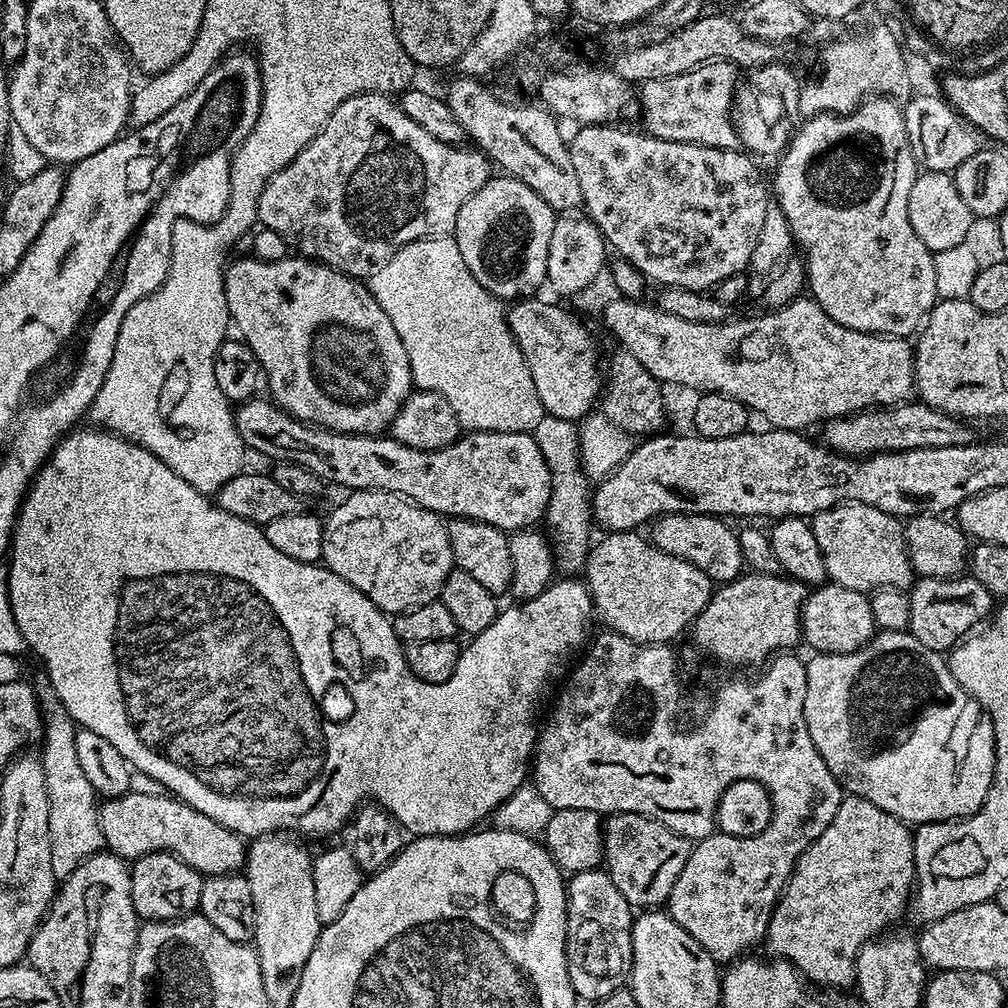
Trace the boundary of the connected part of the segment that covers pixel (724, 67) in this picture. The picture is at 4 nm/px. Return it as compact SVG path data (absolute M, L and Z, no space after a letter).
M712 60L708 64L699 64L686 74L678 74L665 80L645 80L638 88L638 104L644 107L643 131L650 136L663 140L682 140L685 144L705 144L707 148L741 147L737 121L734 119L734 97L738 87L738 69L735 64L725 60Z

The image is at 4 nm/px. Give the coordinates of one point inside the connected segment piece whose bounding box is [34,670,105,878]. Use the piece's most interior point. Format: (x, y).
(75, 832)

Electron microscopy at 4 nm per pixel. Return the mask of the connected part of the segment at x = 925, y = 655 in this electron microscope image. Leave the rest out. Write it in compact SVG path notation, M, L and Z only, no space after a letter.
M877 631L868 643L863 644L857 652L850 654L816 654L807 661L808 669L806 670L806 702L804 703L804 713L806 714L806 726L810 730L810 738L814 742L814 746L818 750L818 754L822 754L822 762L826 762L826 766L830 770L830 774L834 774L834 778L840 783L841 789L845 793L861 796L870 802L874 802L874 806L878 806L882 810L886 810L894 818L903 820L909 826L919 826L922 824L940 824L944 820L962 820L965 816L973 816L974 813L984 804L984 799L988 796L988 791L992 785L992 775L996 769L996 739L992 737L992 719L987 714L982 714L980 703L975 700L965 688L960 685L954 678L954 674L948 668L945 657L941 653L934 650L926 650L926 646L922 646L922 642L918 642L918 638L914 638L911 632L881 632Z

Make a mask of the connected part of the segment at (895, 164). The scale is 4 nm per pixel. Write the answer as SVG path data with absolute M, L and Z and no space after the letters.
M872 98L861 104L859 108L855 108L853 112L843 114L822 112L807 117L803 123L795 129L792 139L788 141L788 146L779 159L780 165L776 168L776 188L774 184L774 200L788 220L795 247L797 249L800 247L804 251L806 288L811 299L815 300L817 306L827 316L834 318L834 322L838 322L850 330L872 332L876 336L902 336L905 338L911 337L911 332L912 335L919 333L924 321L927 320L932 313L932 308L938 302L935 288L935 258L934 253L922 242L922 238L918 238L918 234L914 234L914 226L910 226L908 203L910 202L910 190L918 175L918 165L912 153L910 138L906 134L906 122L901 105L892 98Z

